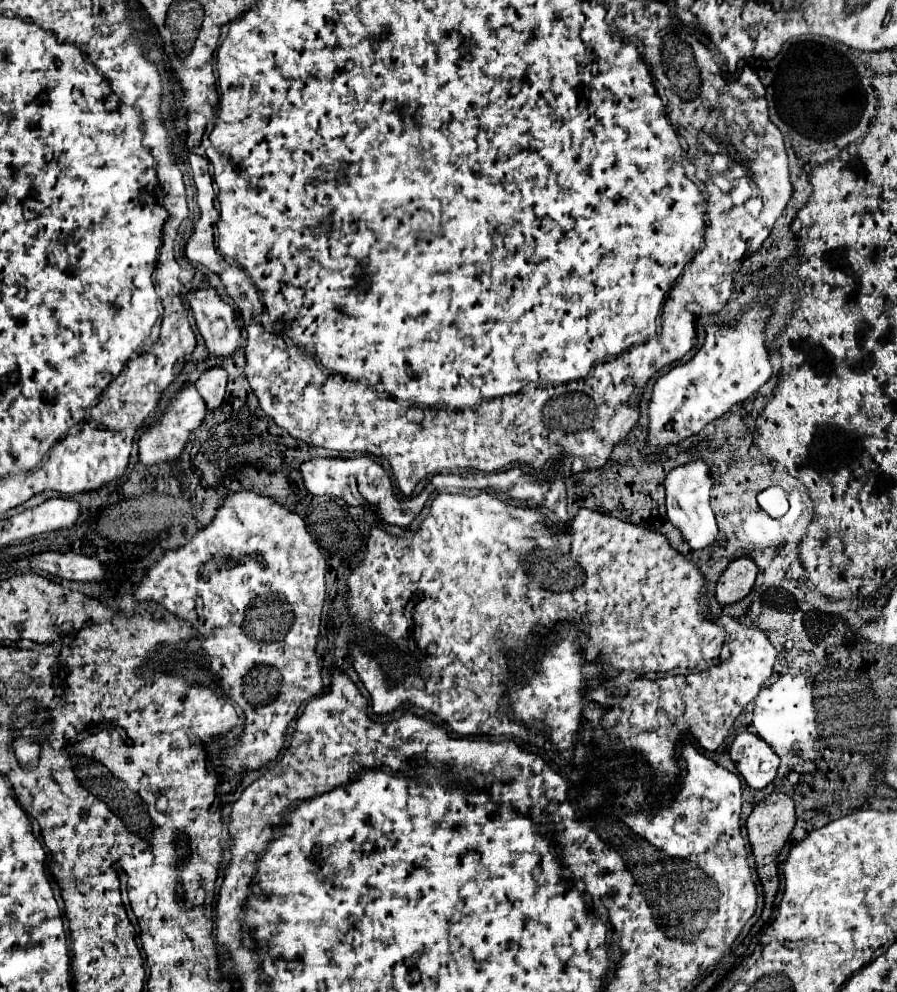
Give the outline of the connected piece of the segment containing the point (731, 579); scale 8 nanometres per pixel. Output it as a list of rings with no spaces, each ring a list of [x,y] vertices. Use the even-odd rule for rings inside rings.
[[[749,557],[731,561],[729,567],[721,573],[721,577],[717,581],[717,591],[715,591],[717,601],[721,605],[741,601],[753,589],[757,571],[759,569],[757,569],[755,561]]]

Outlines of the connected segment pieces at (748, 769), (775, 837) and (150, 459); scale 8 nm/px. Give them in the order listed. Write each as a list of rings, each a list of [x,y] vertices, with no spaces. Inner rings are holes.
[[[739,733],[729,753],[751,789],[765,789],[775,779],[779,757],[761,737]]]
[[[771,793],[767,795],[759,805],[755,805],[753,813],[747,819],[747,833],[749,833],[749,841],[751,841],[751,849],[753,849],[753,857],[755,857],[755,865],[757,865],[757,873],[759,879],[763,883],[765,889],[765,909],[755,925],[755,929],[763,929],[763,925],[771,919],[773,913],[773,905],[775,905],[775,895],[779,889],[779,853],[783,849],[783,845],[787,843],[791,831],[795,827],[795,807],[793,807],[793,799],[785,793]]]
[[[187,385],[181,391],[177,391],[169,403],[169,407],[159,415],[159,421],[147,427],[147,431],[139,439],[139,461],[141,465],[155,465],[159,461],[171,461],[181,455],[181,451],[187,445],[189,433],[197,429],[207,413],[203,397],[199,397],[195,385]]]

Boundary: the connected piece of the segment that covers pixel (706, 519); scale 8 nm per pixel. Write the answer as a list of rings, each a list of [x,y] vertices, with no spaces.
[[[695,459],[691,463],[675,467],[667,477],[665,477],[665,491],[667,491],[667,519],[683,533],[687,539],[689,547],[693,551],[709,547],[717,539],[717,523],[715,523],[715,513],[711,511],[709,505],[709,491],[713,487],[711,479],[711,465]]]

